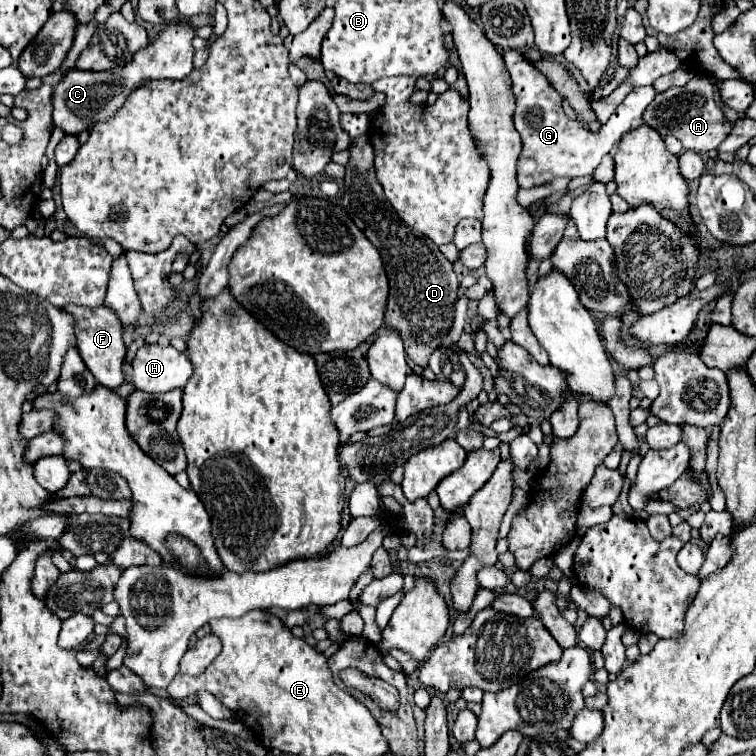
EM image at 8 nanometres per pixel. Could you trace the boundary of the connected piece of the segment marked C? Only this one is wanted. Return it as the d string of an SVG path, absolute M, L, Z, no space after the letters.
M181 22L165 26L149 46L141 48L139 54L133 54L131 62L117 66L117 70L109 72L85 72L85 70L67 70L53 88L53 124L59 126L65 134L77 136L83 130L91 130L97 122L113 118L117 110L129 98L129 92L143 86L143 82L151 80L181 80L191 72L193 66L193 38L195 26Z

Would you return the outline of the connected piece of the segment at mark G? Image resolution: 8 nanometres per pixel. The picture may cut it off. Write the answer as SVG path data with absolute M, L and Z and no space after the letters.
M507 50L503 54L505 66L513 80L513 96L517 100L515 108L515 128L521 134L523 150L521 158L517 160L517 182L521 188L535 188L553 182L559 176L565 176L569 180L577 176L589 176L599 166L601 158L607 152L613 152L617 142L621 140L623 132L629 132L633 128L633 120L641 118L649 102L655 98L653 86L643 86L627 94L627 98L617 106L609 122L593 134L591 130L585 130L581 122L569 120L563 112L561 96L549 86L549 80L529 62L525 56L517 50Z

